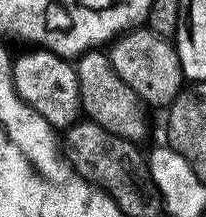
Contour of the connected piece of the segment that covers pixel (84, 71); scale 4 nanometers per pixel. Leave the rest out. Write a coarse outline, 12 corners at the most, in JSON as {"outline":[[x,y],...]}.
{"outline":[[100,49],[74,67],[83,114],[118,137],[143,140],[144,100]]}

